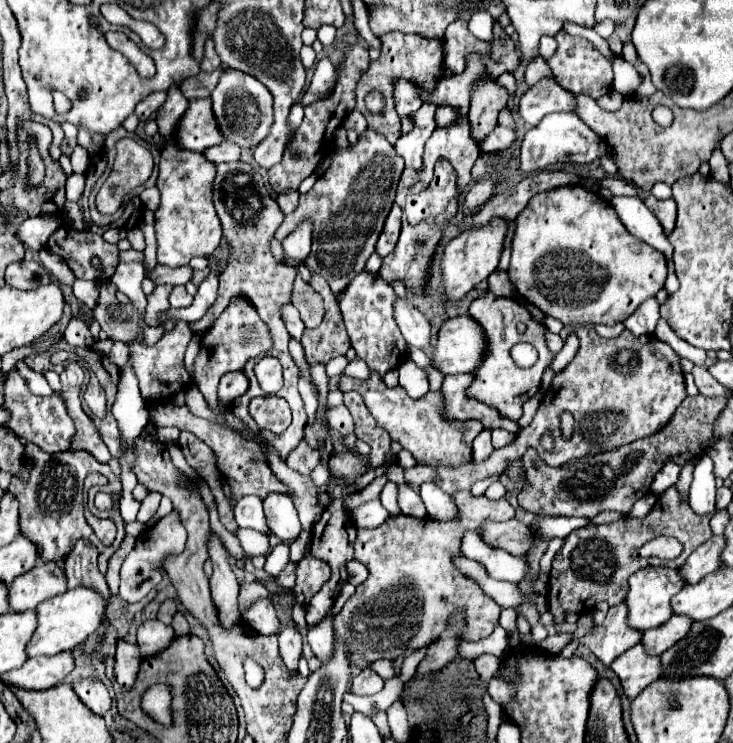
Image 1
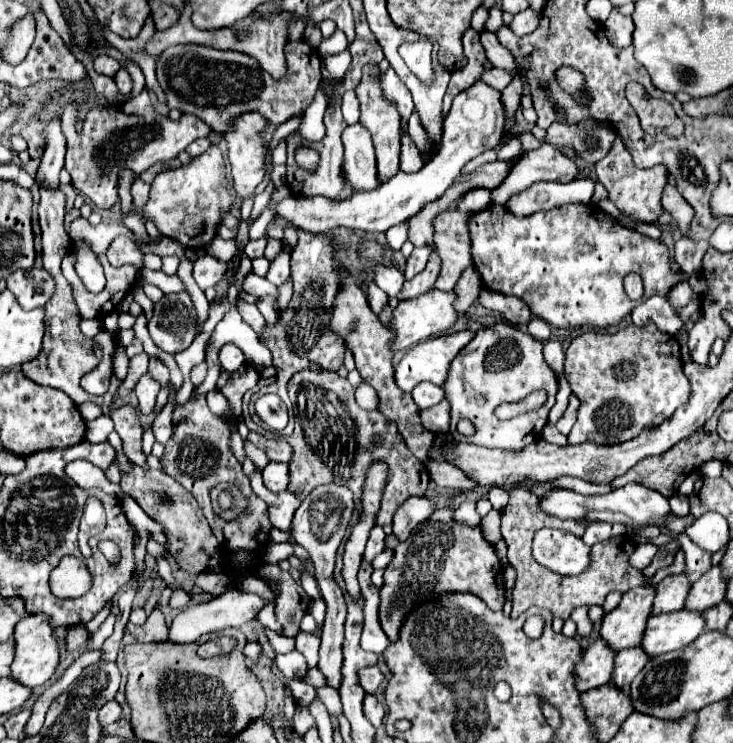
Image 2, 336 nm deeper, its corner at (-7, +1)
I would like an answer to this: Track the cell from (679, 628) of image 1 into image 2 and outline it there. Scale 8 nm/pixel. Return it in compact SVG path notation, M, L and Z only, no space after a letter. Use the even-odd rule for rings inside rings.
M639 647L619 651L615 655L615 669L613 669L611 685L615 685L621 691L627 691L627 687L631 685L635 675L645 667L647 661L649 661L647 655L643 655L643 651L639 651Z

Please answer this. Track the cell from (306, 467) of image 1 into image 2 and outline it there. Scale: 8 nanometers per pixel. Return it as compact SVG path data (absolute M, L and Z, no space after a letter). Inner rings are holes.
M251 433L249 439L251 439L259 449L263 449L271 461L289 463L289 459L291 459L291 447L289 447L287 441L281 441L281 439L265 439L265 437L257 435L257 433Z

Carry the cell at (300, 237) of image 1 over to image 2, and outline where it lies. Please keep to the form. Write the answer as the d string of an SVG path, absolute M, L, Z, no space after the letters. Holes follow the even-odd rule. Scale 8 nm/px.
M361 123L349 125L343 131L343 145L345 145L345 167L347 179L351 179L355 191L371 191L379 187L377 179L377 161L373 151L371 133Z

